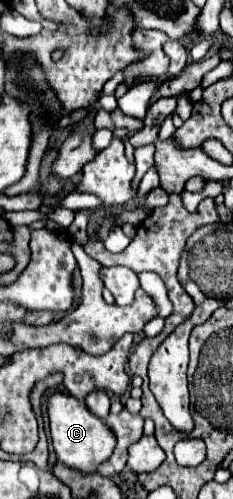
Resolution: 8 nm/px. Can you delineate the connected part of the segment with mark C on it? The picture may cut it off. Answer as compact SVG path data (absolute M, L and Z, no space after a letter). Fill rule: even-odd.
M96 390L86 396L86 404L76 400L74 396L68 394L52 394L48 400L48 418L50 418L50 436L52 436L52 446L56 452L56 458L60 464L74 468L82 474L94 474L98 472L100 464L106 462L112 452L114 452L114 436L110 436L110 430L102 422L110 414L110 398L106 392ZM88 408L90 414L88 412ZM98 416L98 418L96 418Z

